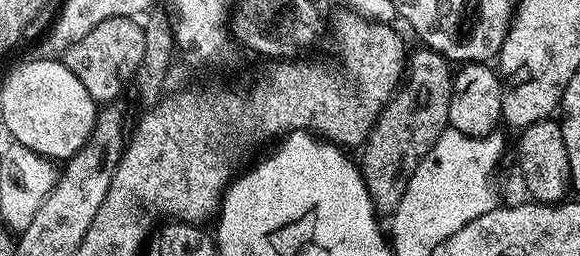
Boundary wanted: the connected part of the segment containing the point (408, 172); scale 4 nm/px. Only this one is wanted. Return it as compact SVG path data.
M418 48L406 55L405 69L400 81L390 100L379 114L379 119L372 126L366 142L361 147L363 162L361 169L365 188L371 197L371 203L375 205L376 211L380 215L390 216L394 214L397 204L401 204L401 196L405 196L405 188L417 172L417 164L428 152L437 144L437 140L442 136L443 131L449 126L449 100L451 99L451 80L453 77L452 63L446 58L442 58L435 50Z

